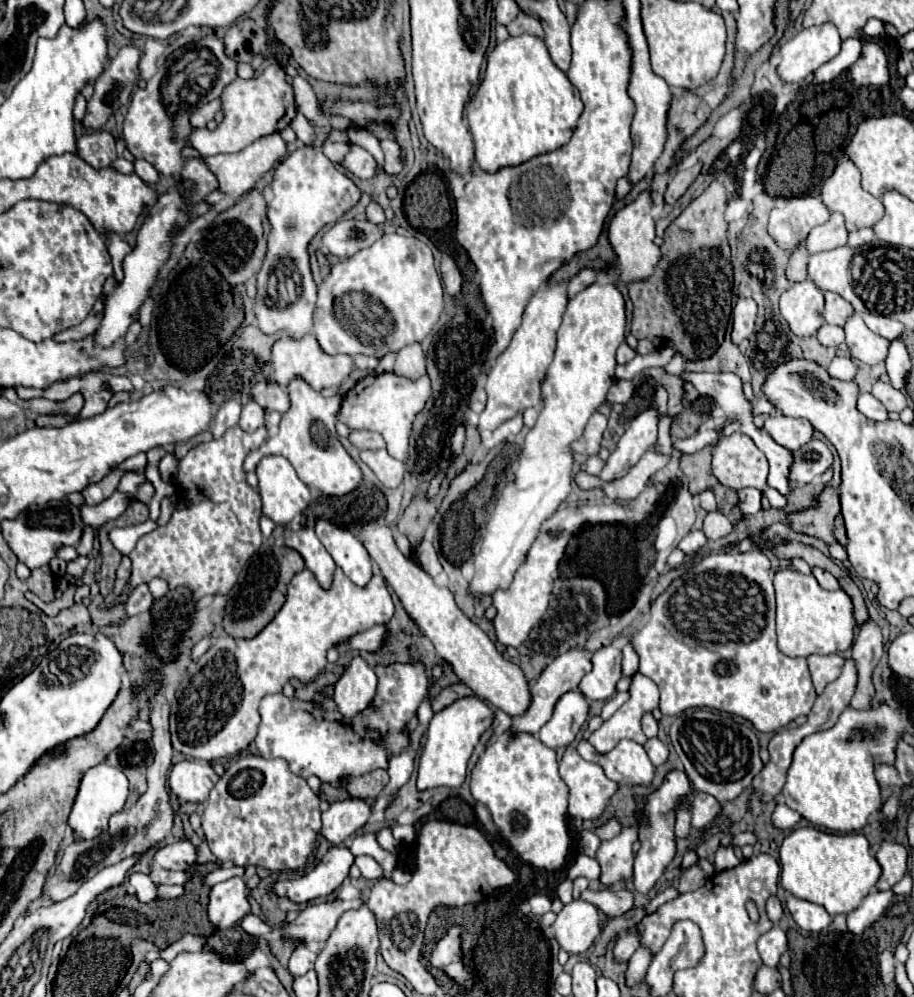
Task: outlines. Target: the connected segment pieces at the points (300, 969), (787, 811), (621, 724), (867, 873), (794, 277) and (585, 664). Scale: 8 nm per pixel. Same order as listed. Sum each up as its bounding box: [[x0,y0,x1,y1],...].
[[289,946,317,978],[773,804,801,828],[591,672,659,752],[781,826,881,916],[787,242,809,282],[513,646,593,734]]

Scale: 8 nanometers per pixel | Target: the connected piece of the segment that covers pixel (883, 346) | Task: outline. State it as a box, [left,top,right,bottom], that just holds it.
[843,314,889,366]

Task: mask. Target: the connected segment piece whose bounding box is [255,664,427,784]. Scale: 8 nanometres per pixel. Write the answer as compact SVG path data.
M419 664L377 666L379 678L375 706L365 708L359 716L345 720L339 716L331 698L325 704L289 700L283 694L265 696L261 702L261 724L255 746L263 758L283 758L289 770L301 778L315 774L321 782L337 782L347 776L363 776L377 768L387 768L387 756L399 754L407 746L403 726L415 716L427 694L427 676Z

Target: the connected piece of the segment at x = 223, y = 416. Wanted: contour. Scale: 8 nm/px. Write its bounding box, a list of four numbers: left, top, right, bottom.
[212,400,243,439]

